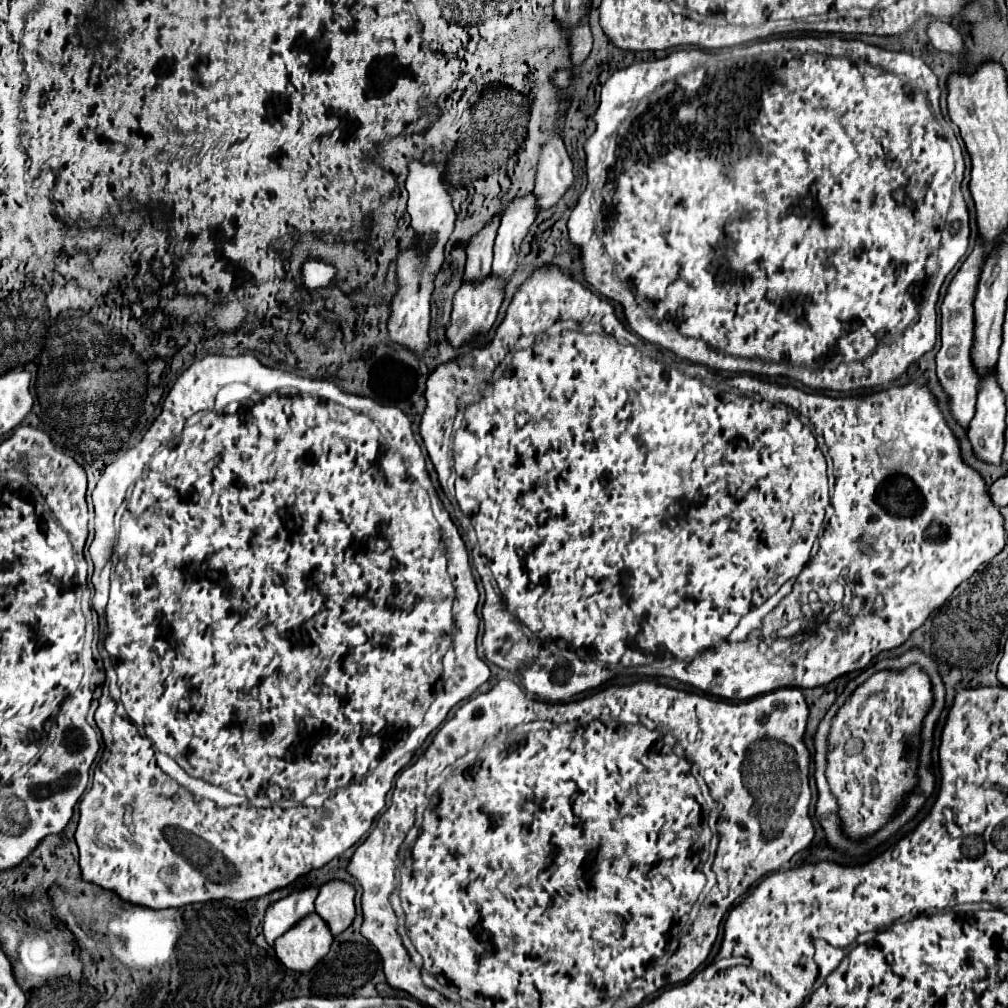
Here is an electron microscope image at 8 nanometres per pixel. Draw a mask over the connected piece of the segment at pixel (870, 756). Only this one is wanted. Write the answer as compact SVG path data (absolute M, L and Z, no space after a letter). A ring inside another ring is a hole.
M911 665L901 673L875 673L839 709L829 733L827 779L839 803L843 831L849 837L863 839L881 829L895 813L903 795L915 789L919 729L931 701L929 677L917 665ZM849 739L859 739L863 749L849 755Z

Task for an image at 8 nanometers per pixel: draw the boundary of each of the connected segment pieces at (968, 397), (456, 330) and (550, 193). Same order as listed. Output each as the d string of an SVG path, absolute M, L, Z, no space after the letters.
M979 239L975 243L973 253L967 257L967 261L961 265L957 275L953 277L945 301L941 305L943 319L941 319L941 349L937 353L937 377L943 387L943 391L949 397L949 409L953 419L967 431L975 403L977 403L977 387L979 387L979 375L973 369L971 361L971 345L973 345L973 299L977 293L979 273L981 273L981 261L983 261L983 247L979 245Z
M487 277L483 283L463 283L453 299L451 325L447 327L447 341L453 347L463 347L475 337L485 337L497 319L497 311L503 303L501 297L501 281Z
M559 137L543 145L541 161L537 169L535 195L537 195L537 211L545 211L557 205L557 201L567 193L573 185L573 163L565 151L565 145Z

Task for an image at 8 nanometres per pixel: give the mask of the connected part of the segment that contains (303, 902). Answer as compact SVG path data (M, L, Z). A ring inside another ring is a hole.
M309 887L303 891L297 891L285 899L279 899L277 903L271 903L265 913L265 939L273 947L275 939L285 935L293 925L297 925L305 915L315 913L315 897L317 889Z

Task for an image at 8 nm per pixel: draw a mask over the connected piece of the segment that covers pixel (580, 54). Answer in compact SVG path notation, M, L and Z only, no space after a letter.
M585 19L585 23L581 23L581 27L577 27L577 31L573 31L573 49L571 49L571 59L575 65L581 65L589 51L591 51L591 43L593 43L593 37L591 37L591 29L589 29L589 23Z

